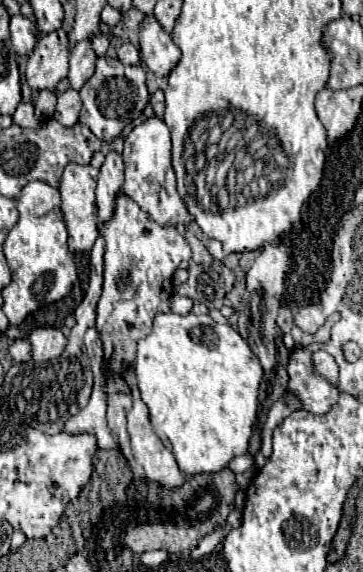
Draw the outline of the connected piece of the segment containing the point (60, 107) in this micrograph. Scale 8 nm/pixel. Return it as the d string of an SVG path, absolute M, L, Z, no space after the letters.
M67 89L63 95L57 99L57 109L53 119L59 121L65 127L73 127L79 121L79 111L81 111L81 99L75 89Z

